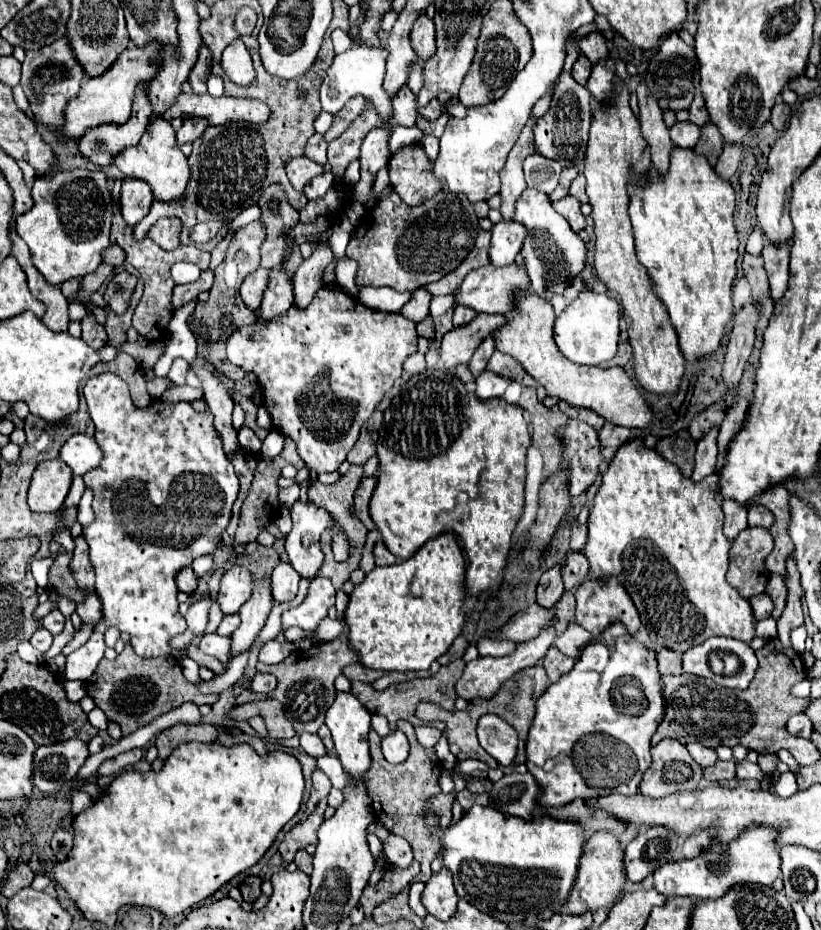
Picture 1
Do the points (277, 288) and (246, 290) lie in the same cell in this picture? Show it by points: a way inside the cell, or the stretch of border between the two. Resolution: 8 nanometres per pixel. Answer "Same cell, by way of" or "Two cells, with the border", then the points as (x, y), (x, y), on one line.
Two cells, with the border (256, 311), (259, 309), (259, 306), (261, 306), (261, 302), (263, 301), (263, 296), (265, 290), (267, 289), (267, 284), (269, 281), (270, 269)

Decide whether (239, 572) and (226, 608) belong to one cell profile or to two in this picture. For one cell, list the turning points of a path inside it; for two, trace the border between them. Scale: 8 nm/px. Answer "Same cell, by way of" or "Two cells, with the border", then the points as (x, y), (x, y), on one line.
Same cell, by way of (233, 589)

